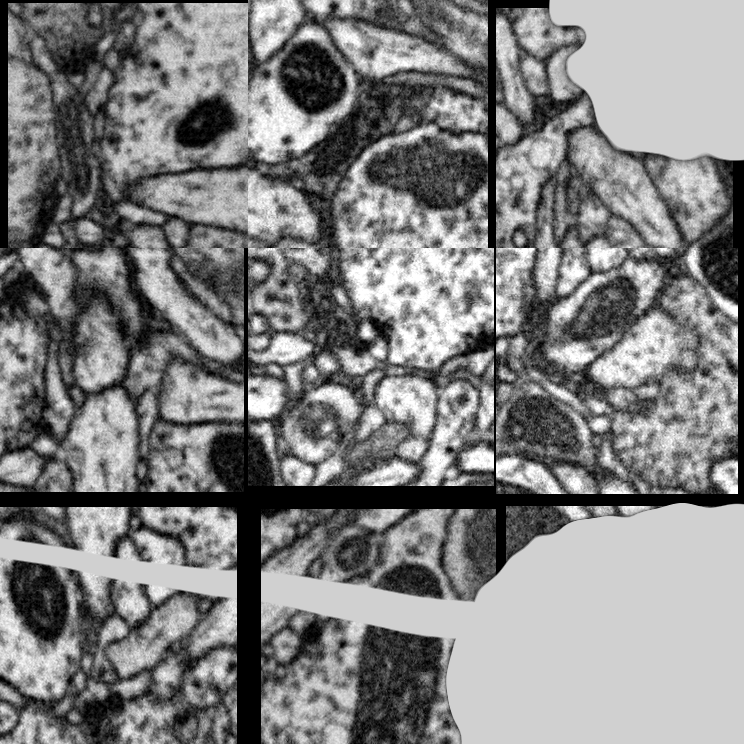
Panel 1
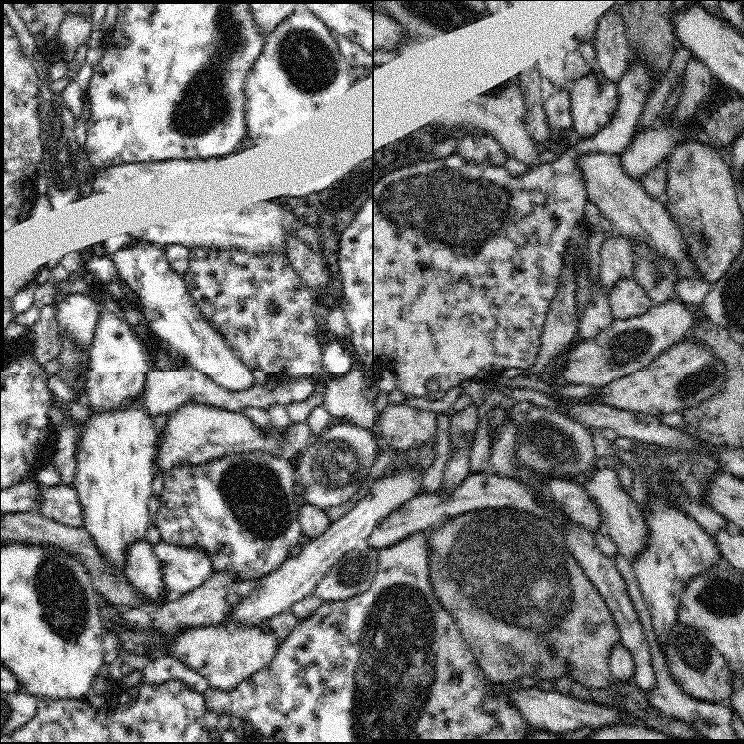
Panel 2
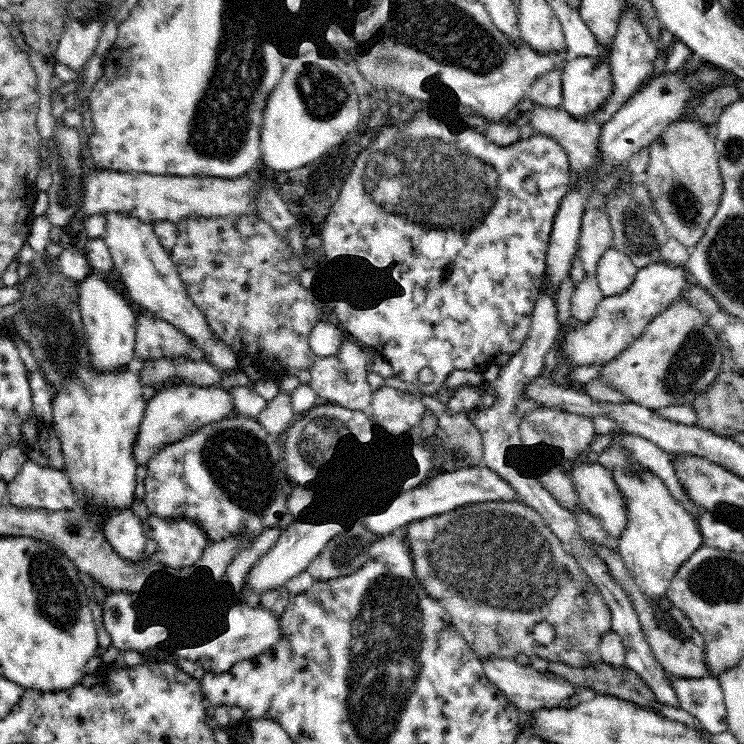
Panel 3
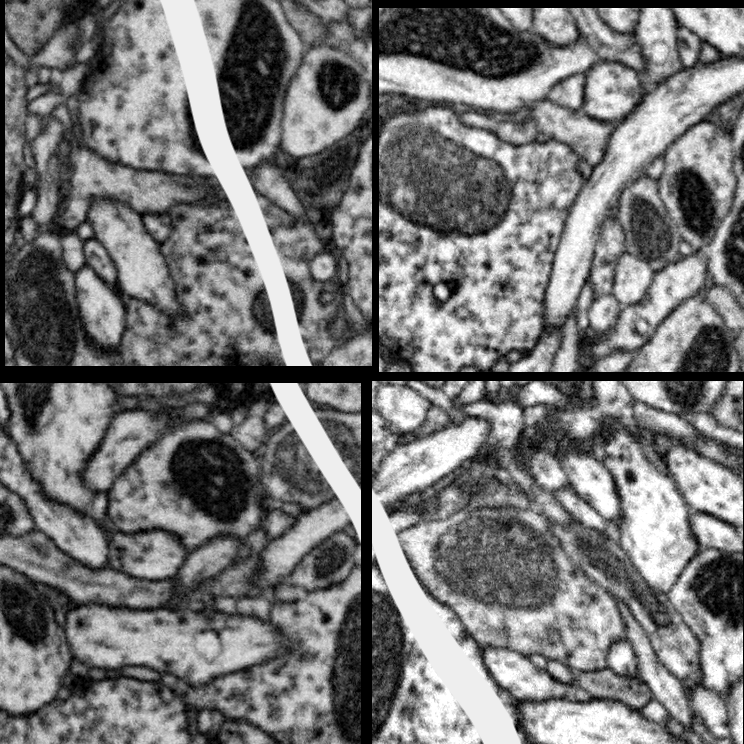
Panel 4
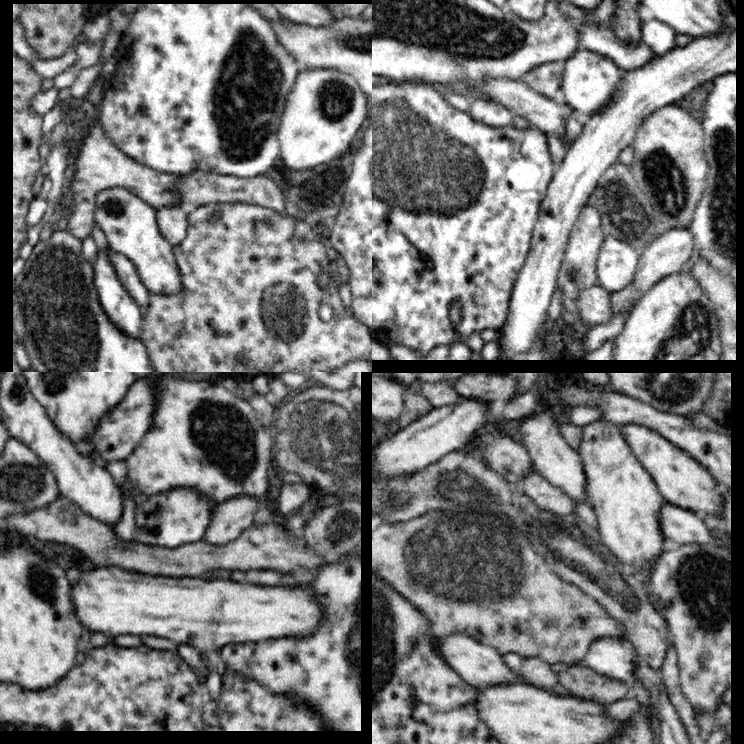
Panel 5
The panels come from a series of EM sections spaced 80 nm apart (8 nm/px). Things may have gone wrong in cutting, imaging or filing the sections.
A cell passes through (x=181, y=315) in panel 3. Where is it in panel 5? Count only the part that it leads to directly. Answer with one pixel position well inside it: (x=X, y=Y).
(x=131, y=228)

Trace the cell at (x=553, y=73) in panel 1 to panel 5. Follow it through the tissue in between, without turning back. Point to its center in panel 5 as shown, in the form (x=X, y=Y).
(x=589, y=80)

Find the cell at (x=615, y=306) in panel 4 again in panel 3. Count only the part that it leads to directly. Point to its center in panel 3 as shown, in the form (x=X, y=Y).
(x=587, y=294)

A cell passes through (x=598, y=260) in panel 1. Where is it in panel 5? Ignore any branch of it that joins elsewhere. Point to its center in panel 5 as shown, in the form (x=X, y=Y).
(x=617, y=262)

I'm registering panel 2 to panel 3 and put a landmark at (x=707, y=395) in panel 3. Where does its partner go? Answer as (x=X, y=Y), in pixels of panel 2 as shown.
(x=714, y=405)

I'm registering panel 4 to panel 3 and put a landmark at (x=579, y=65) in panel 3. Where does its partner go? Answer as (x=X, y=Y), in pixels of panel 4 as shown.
(x=599, y=66)

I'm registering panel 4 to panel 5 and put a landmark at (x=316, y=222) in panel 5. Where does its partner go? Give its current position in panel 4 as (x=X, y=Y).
(x=318, y=207)

